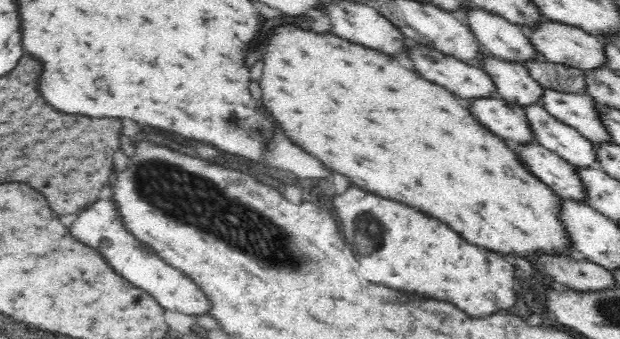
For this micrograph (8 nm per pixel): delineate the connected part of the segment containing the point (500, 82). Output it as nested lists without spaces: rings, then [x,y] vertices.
[[[480,51],[472,63],[488,74],[496,95],[519,106],[539,101],[542,86],[528,74],[522,63]]]

